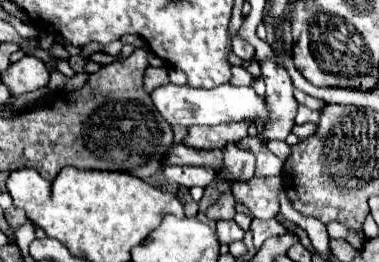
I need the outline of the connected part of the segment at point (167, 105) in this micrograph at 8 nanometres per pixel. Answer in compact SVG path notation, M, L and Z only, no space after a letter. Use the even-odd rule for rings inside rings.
M164 84L156 88L152 94L152 102L160 116L170 124L180 124L180 126L216 126L224 122L238 122L238 120L254 120L256 116L264 122L266 120L266 106L264 98L260 98L254 88L236 88L230 84L222 84L212 90L202 90L202 88L190 88L188 84L178 86L178 84Z

